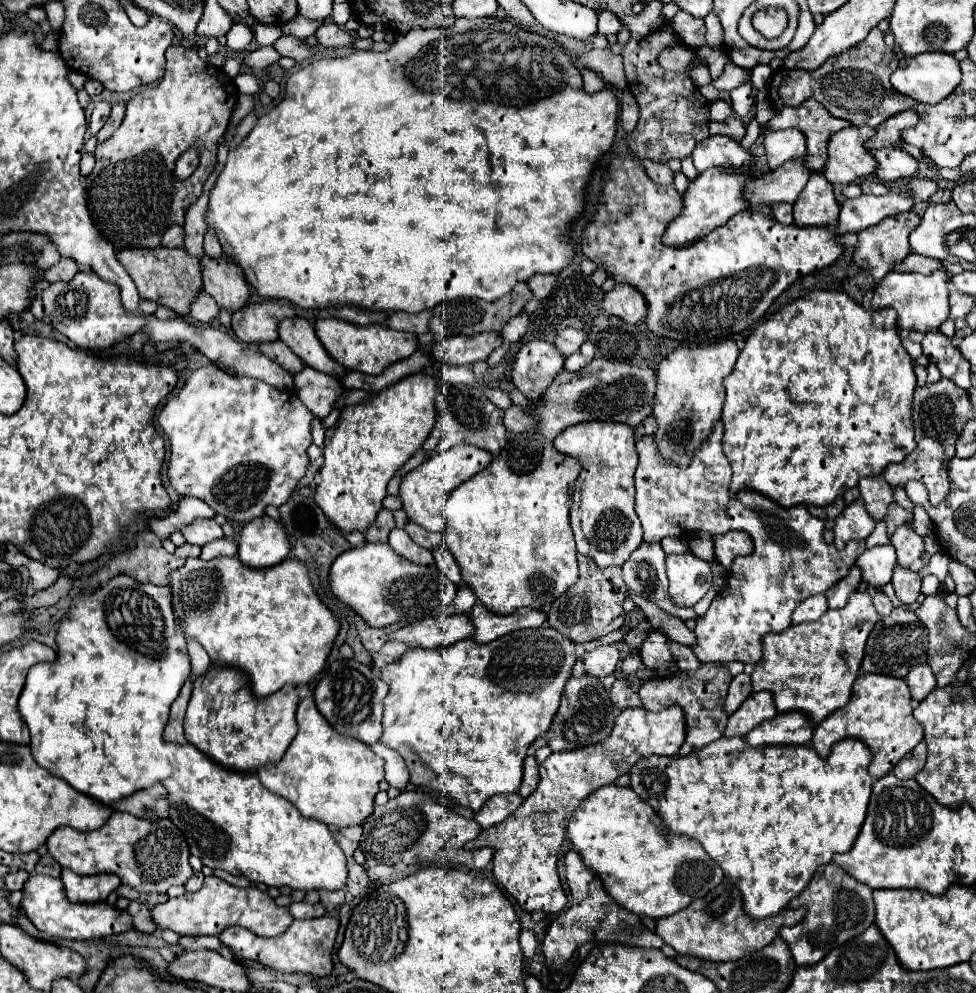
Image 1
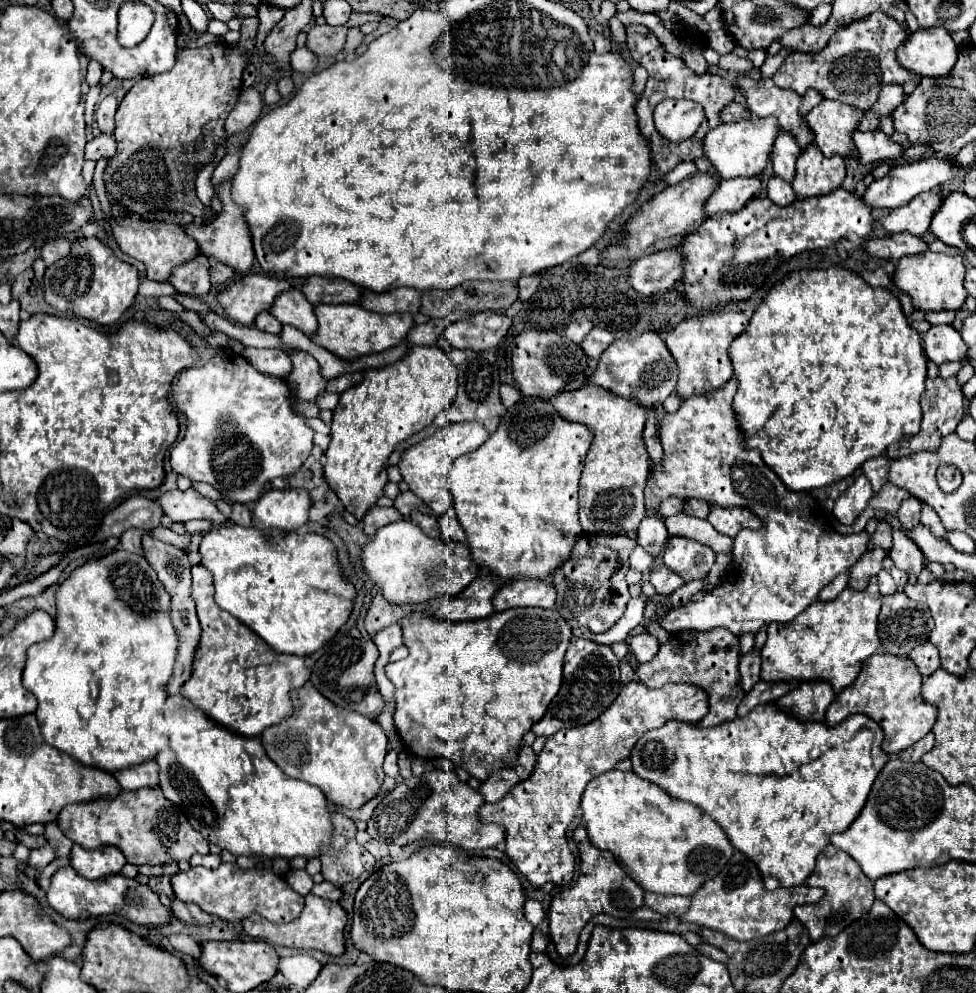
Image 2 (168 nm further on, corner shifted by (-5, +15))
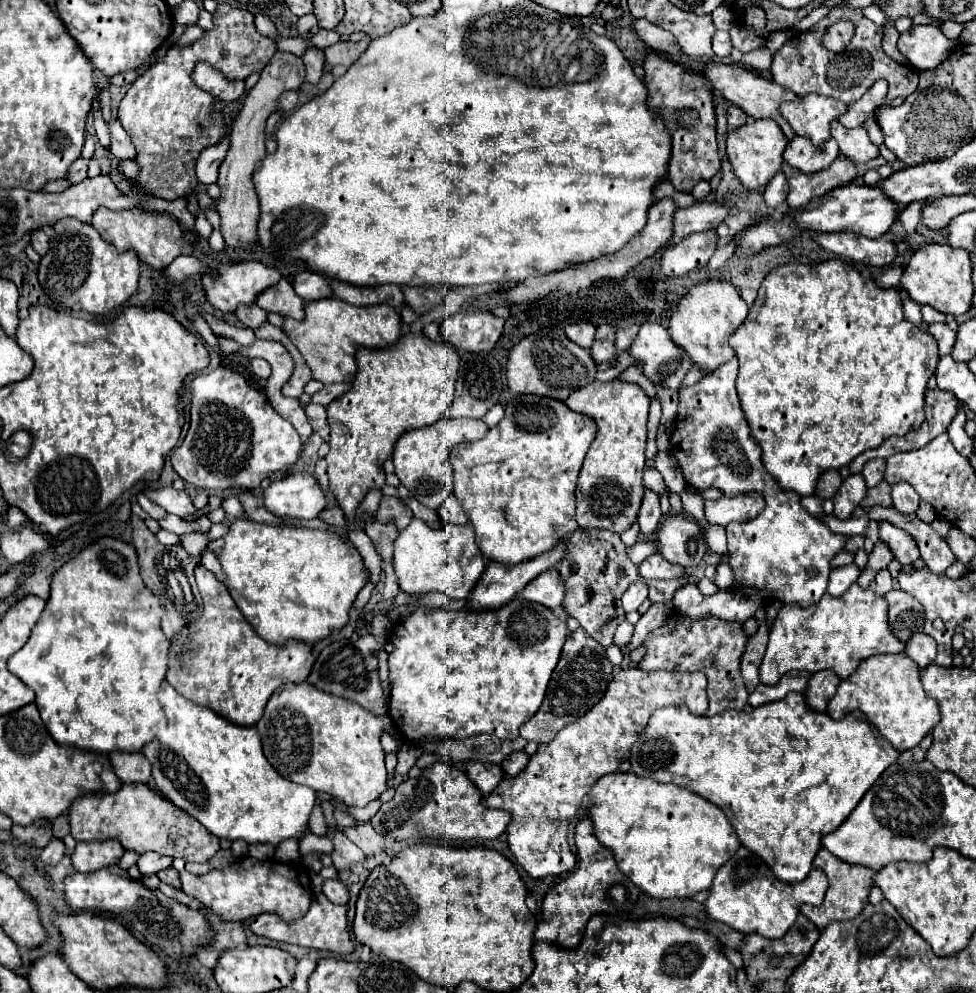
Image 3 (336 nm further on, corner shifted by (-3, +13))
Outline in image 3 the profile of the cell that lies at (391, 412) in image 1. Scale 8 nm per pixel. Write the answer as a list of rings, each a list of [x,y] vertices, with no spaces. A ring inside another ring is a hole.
[[[405,334],[395,348],[357,350],[357,376],[353,388],[327,406],[331,426],[331,446],[327,454],[329,490],[339,502],[349,522],[349,540],[357,546],[375,584],[381,574],[381,558],[369,536],[357,526],[355,512],[367,490],[385,484],[383,462],[393,452],[399,436],[413,428],[423,428],[439,420],[453,402],[455,376],[459,372],[459,356],[449,342],[433,342],[421,334]]]

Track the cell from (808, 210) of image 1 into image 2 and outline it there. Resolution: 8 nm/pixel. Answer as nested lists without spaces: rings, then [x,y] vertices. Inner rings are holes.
[[[809,144],[797,158],[797,176],[793,180],[793,190],[799,198],[823,196],[839,188],[845,178],[843,156],[821,156],[817,144]]]

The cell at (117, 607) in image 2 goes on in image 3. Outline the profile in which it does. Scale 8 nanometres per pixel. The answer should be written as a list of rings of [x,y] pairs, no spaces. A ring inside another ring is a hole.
[[[101,538],[95,544],[81,550],[75,558],[71,558],[67,564],[63,564],[55,572],[55,578],[51,580],[51,598],[47,600],[47,606],[45,606],[35,630],[31,632],[31,638],[27,640],[27,644],[9,658],[9,670],[35,692],[35,696],[37,696],[35,704],[39,708],[43,724],[47,726],[49,734],[53,736],[53,740],[57,744],[73,746],[73,748],[85,750],[85,752],[111,754],[111,752],[141,752],[141,748],[155,738],[159,724],[163,724],[163,720],[165,720],[163,708],[157,700],[157,692],[161,688],[161,682],[167,676],[167,662],[169,662],[169,642],[161,630],[161,618],[163,618],[163,608],[159,606],[159,600],[151,594],[151,590],[147,590],[145,582],[141,580],[137,552],[131,544],[125,544],[117,538]]]

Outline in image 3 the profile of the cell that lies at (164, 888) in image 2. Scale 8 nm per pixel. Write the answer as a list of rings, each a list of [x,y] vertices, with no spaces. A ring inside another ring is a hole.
[[[167,868],[167,870],[159,872],[157,876],[159,876],[159,880],[161,880],[163,884],[169,884],[169,886],[173,886],[173,888],[181,888],[181,882],[179,882],[179,874],[177,874],[173,868]]]

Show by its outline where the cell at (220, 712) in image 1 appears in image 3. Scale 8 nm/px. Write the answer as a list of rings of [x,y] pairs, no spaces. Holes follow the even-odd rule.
[[[197,566],[195,578],[203,598],[203,614],[171,644],[167,682],[181,696],[195,704],[205,704],[229,722],[255,726],[263,718],[267,700],[279,686],[307,680],[315,662],[311,646],[303,642],[287,642],[287,646],[265,642],[243,618],[235,602],[229,598],[227,588],[213,572],[205,566]]]

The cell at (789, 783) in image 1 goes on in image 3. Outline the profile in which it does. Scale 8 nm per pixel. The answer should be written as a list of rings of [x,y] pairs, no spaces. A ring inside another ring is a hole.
[[[791,692],[791,696],[763,704],[751,714],[727,710],[709,718],[695,716],[685,706],[661,708],[631,746],[629,762],[637,776],[679,784],[719,806],[733,824],[739,842],[763,858],[777,880],[795,884],[807,878],[811,862],[821,848],[821,838],[845,822],[863,794],[897,756],[899,752],[859,710],[853,710],[843,720],[833,720],[827,714],[815,714],[803,696]]]

